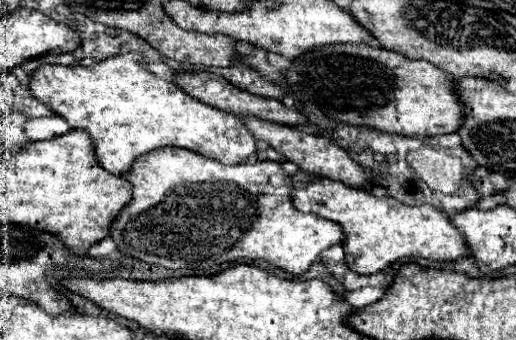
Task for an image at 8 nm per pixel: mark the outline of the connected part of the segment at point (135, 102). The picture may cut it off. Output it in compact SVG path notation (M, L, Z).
M128 52L120 56L112 56L110 60L94 62L92 66L40 66L30 80L32 94L42 100L44 104L52 106L56 114L66 118L70 126L86 130L96 148L96 158L108 172L112 174L126 174L132 164L146 156L148 152L156 148L166 146L178 146L192 152L200 152L204 156L212 156L224 164L242 164L256 156L256 138L246 128L240 116L232 112L218 110L210 104L202 104L200 100L186 94L182 88L178 88L174 82L168 82L164 78L158 78L148 70L148 64L140 56L140 52Z

